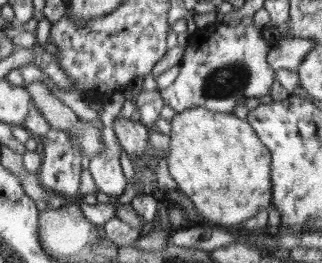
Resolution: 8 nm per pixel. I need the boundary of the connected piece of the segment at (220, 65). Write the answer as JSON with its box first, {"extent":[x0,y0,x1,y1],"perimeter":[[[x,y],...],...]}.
{"extent":[160,21,275,113],"perimeter":[[[221,21],[209,39],[199,39],[190,31],[179,64],[179,75],[166,89],[160,90],[163,100],[180,113],[190,108],[206,108],[215,112],[233,113],[236,105],[247,99],[270,94],[275,70],[269,64],[272,43],[262,37],[254,24]]]}

